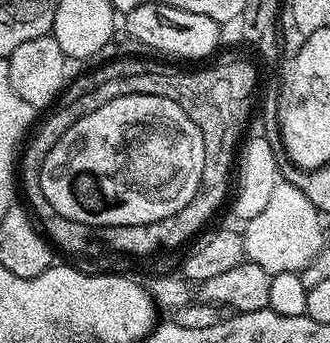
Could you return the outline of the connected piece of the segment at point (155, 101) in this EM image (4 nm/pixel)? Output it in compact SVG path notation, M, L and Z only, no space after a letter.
M154 94L124 95L123 98L112 99L104 107L97 108L90 115L84 116L74 123L64 135L60 135L60 143L48 151L48 159L44 159L40 171L40 187L44 187L44 199L60 211L67 219L76 219L76 223L84 223L91 227L125 227L127 225L143 225L144 223L156 223L156 219L168 219L168 215L176 215L192 195L201 188L201 176L204 173L204 144L200 128L184 113L184 108L172 99L162 98Z

